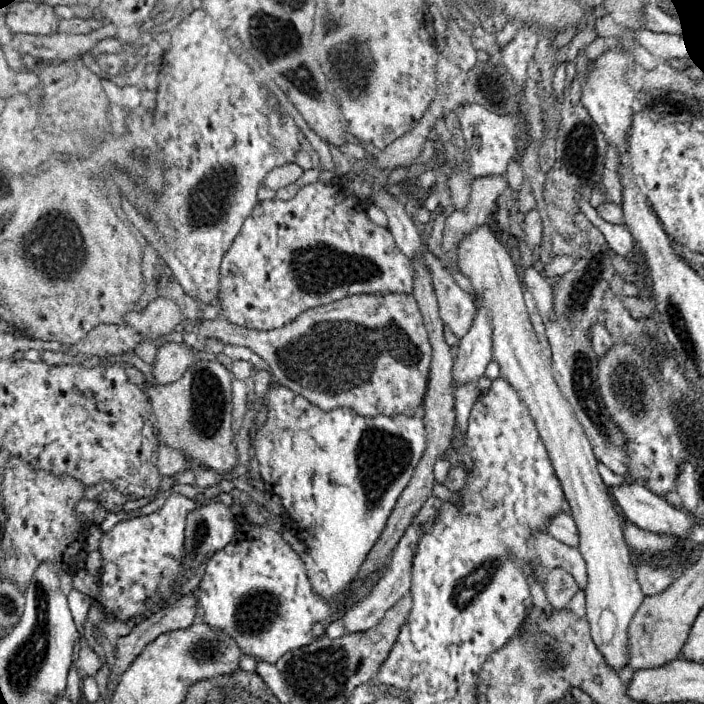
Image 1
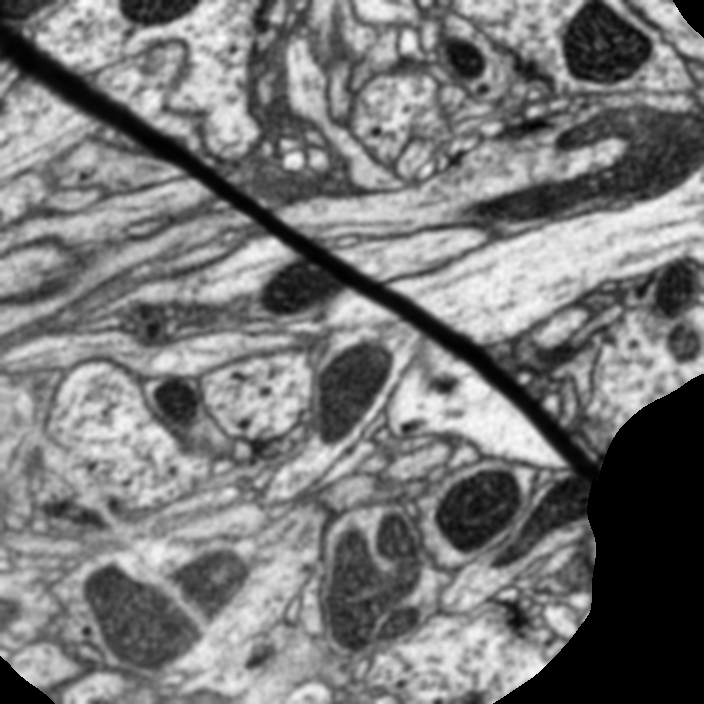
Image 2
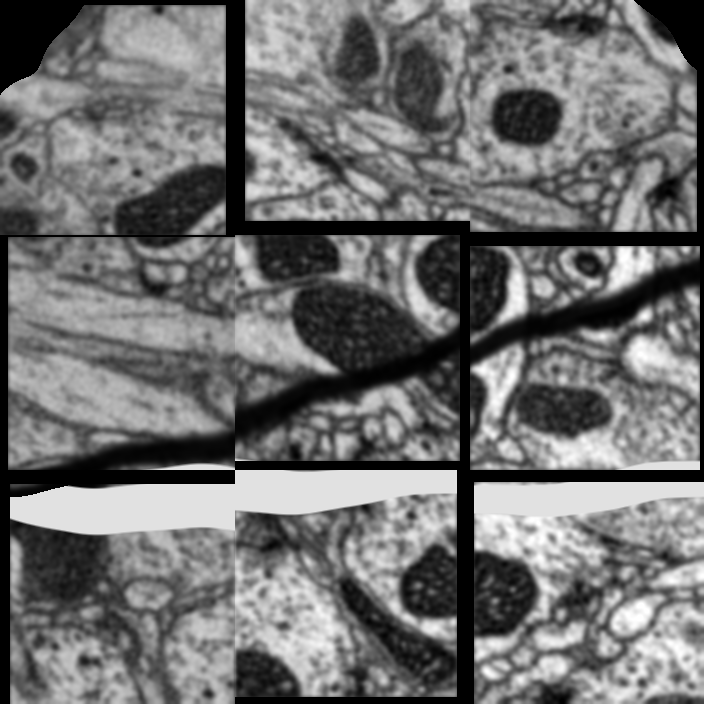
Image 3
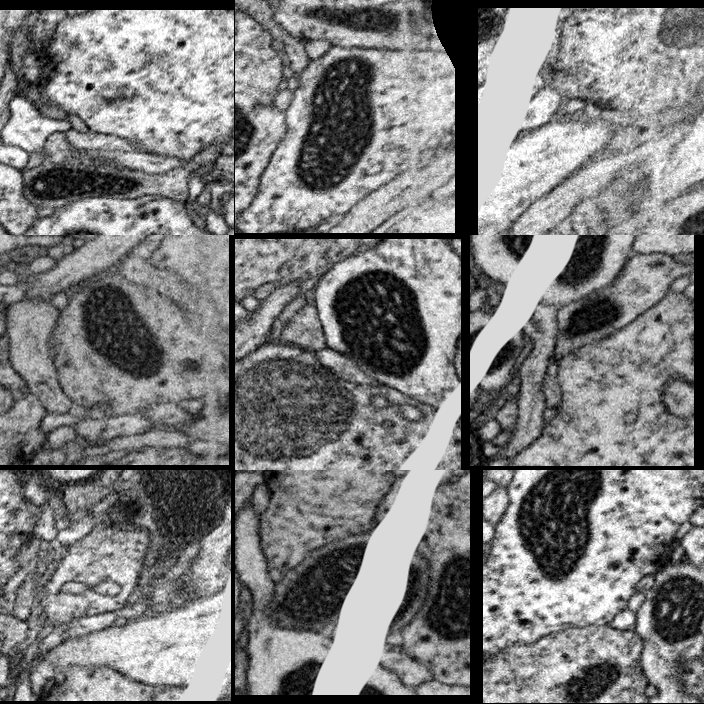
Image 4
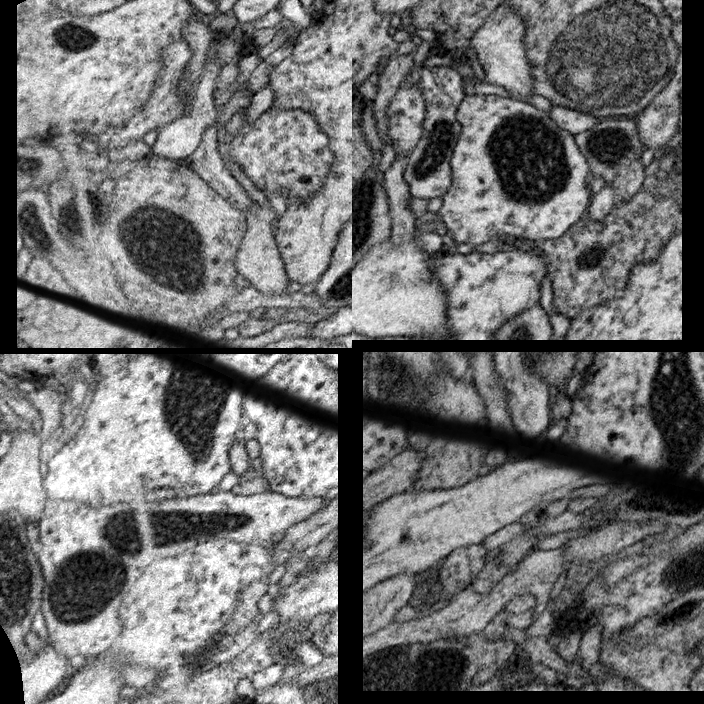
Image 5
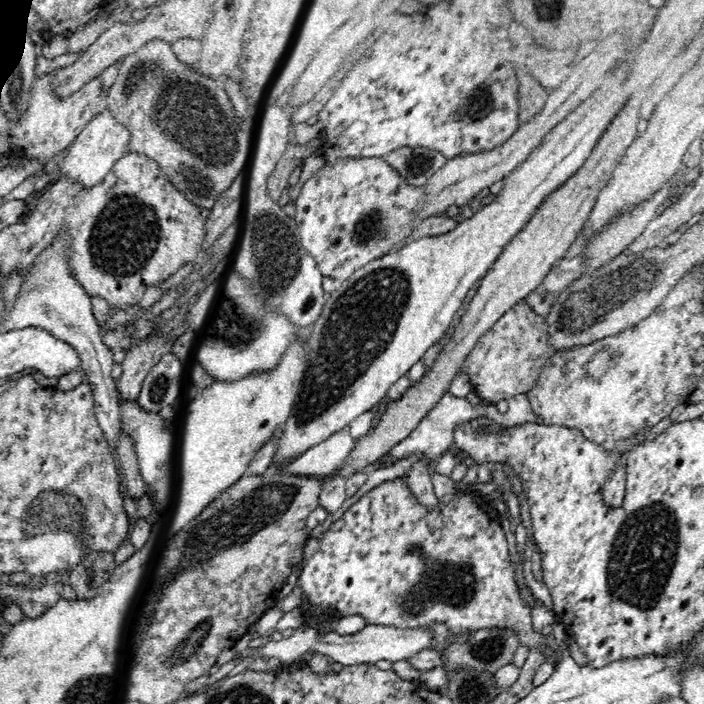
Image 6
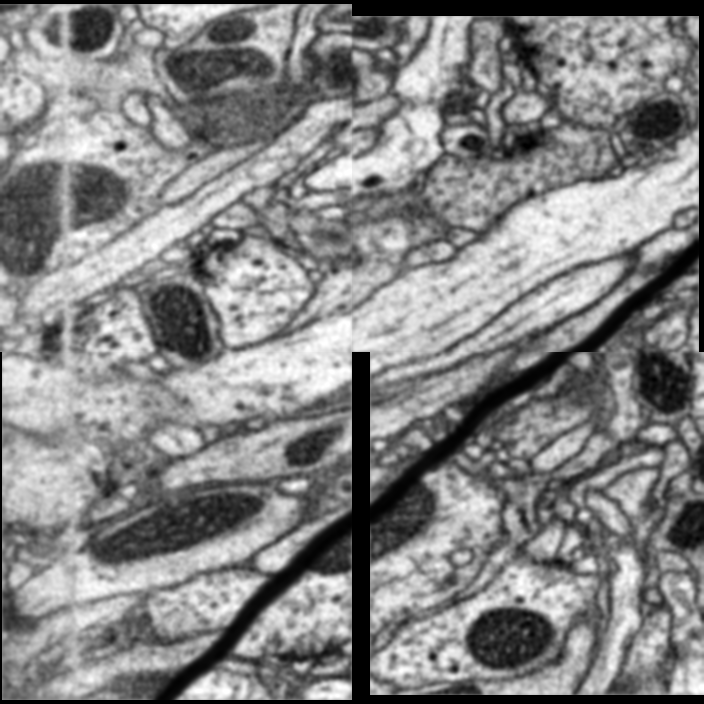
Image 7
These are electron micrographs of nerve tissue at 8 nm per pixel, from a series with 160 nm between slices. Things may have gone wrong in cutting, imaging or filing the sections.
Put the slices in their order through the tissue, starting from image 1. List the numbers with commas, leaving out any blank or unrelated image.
1, 5, 4, 3, 6, 2, 7

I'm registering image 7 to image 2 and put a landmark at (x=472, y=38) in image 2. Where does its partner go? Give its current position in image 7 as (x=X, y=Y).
(x=684, y=392)

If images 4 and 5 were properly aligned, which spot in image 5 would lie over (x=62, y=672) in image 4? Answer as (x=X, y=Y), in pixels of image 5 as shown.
(x=492, y=482)

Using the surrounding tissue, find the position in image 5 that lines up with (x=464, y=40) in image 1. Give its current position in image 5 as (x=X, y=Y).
(x=241, y=676)

